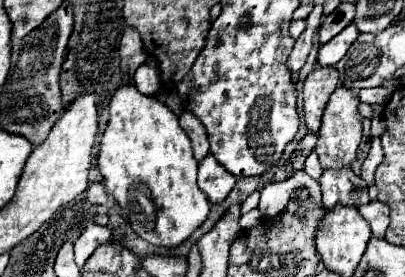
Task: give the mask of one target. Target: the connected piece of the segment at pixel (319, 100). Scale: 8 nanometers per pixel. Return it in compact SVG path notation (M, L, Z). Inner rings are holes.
M316 66L304 80L304 120L310 132L320 130L320 120L330 94L336 90L340 78L334 66Z

